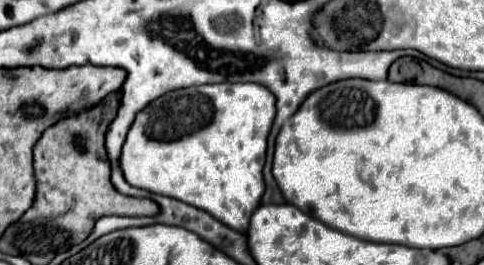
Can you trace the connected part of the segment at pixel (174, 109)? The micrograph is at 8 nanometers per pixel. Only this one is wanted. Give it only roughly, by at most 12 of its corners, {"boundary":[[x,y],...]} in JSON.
{"boundary":[[178,89],[134,119],[130,185],[246,233],[276,97]]}

